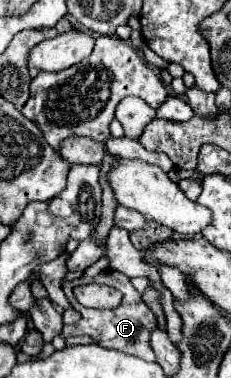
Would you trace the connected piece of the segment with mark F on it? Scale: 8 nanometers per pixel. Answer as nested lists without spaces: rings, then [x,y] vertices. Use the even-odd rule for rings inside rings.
[[[108,268],[108,270],[100,272],[100,274],[94,276],[94,278],[78,278],[78,280],[72,280],[72,282],[64,282],[62,288],[64,288],[64,294],[66,294],[68,302],[72,304],[72,308],[78,310],[80,316],[82,316],[80,322],[76,322],[76,324],[72,324],[72,326],[66,326],[66,328],[62,330],[62,334],[60,334],[62,338],[74,336],[74,334],[78,334],[78,332],[80,332],[80,334],[88,334],[88,336],[90,336],[96,344],[100,344],[102,348],[114,348],[114,350],[120,350],[120,352],[124,352],[124,354],[138,356],[138,358],[142,358],[142,360],[146,360],[146,362],[156,362],[156,356],[154,356],[154,352],[152,352],[152,348],[150,348],[150,336],[152,336],[152,332],[154,332],[154,328],[156,328],[156,316],[154,316],[154,314],[150,312],[150,308],[142,302],[140,292],[132,286],[132,282],[130,282],[128,276],[124,276],[122,272],[116,272],[116,270],[110,270],[110,268]],[[88,282],[108,284],[108,286],[120,290],[120,292],[124,294],[120,306],[114,308],[114,310],[94,310],[94,308],[84,308],[84,306],[80,306],[80,304],[76,302],[74,294],[72,294],[72,290],[74,290],[76,286],[88,284]]]

